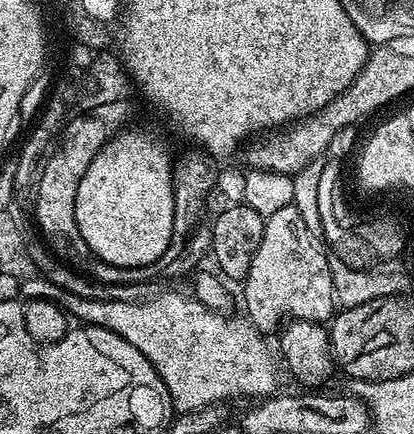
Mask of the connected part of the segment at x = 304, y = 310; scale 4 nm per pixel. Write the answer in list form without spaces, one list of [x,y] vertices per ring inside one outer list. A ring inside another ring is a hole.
[[[294,205],[282,206],[264,221],[262,242],[254,250],[248,277],[242,281],[247,319],[261,334],[275,333],[289,320],[331,321],[337,307],[330,274],[330,256],[320,245],[321,237],[306,226]]]

